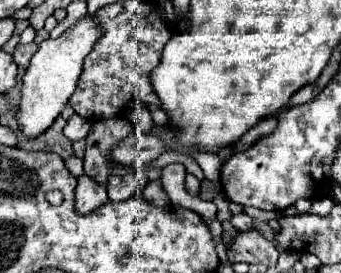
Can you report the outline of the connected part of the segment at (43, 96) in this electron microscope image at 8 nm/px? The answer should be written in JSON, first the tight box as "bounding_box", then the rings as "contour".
{"bounding_box":[16,16,100,138],"contour":[[[84,16],[74,26],[70,26],[60,38],[56,40],[48,38],[46,42],[40,44],[38,52],[32,56],[30,66],[22,78],[24,80],[22,102],[16,112],[16,118],[22,124],[22,130],[28,138],[34,138],[42,134],[46,128],[50,128],[54,118],[62,112],[64,104],[76,90],[76,80],[82,72],[82,62],[86,54],[92,50],[98,36],[100,36],[100,30],[94,24],[94,20],[90,16]]]}

